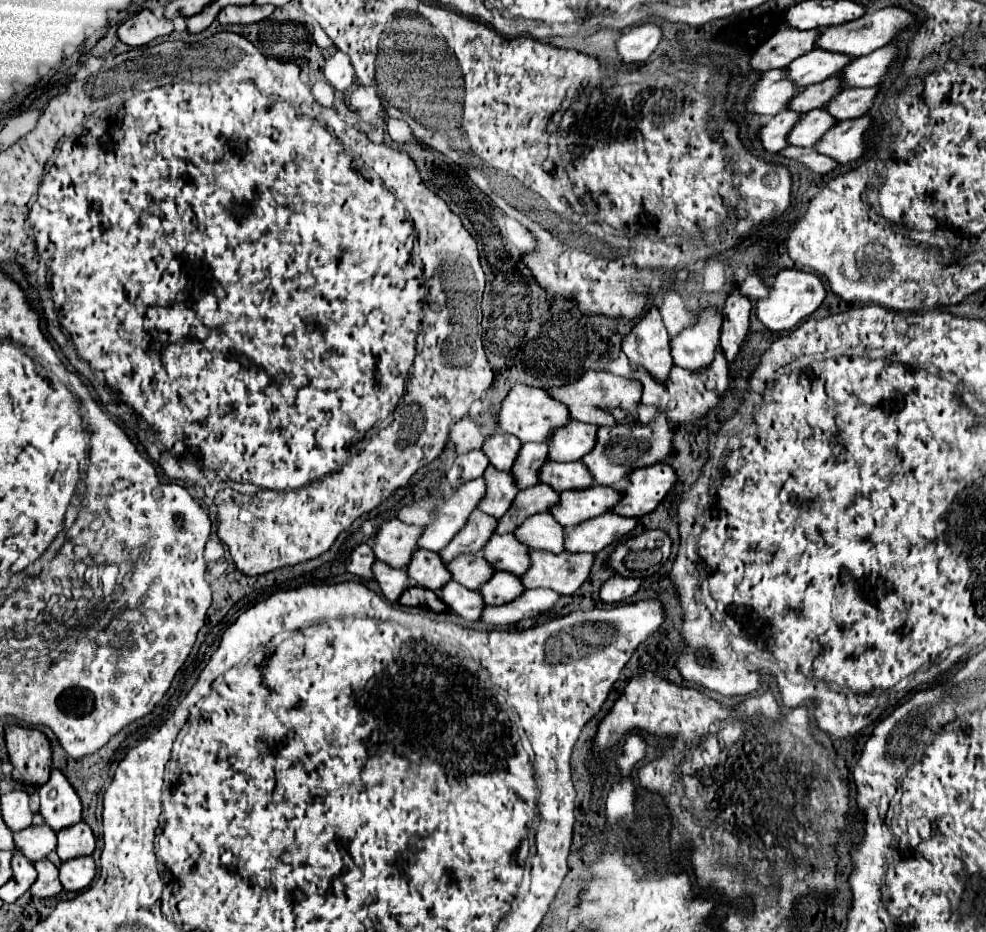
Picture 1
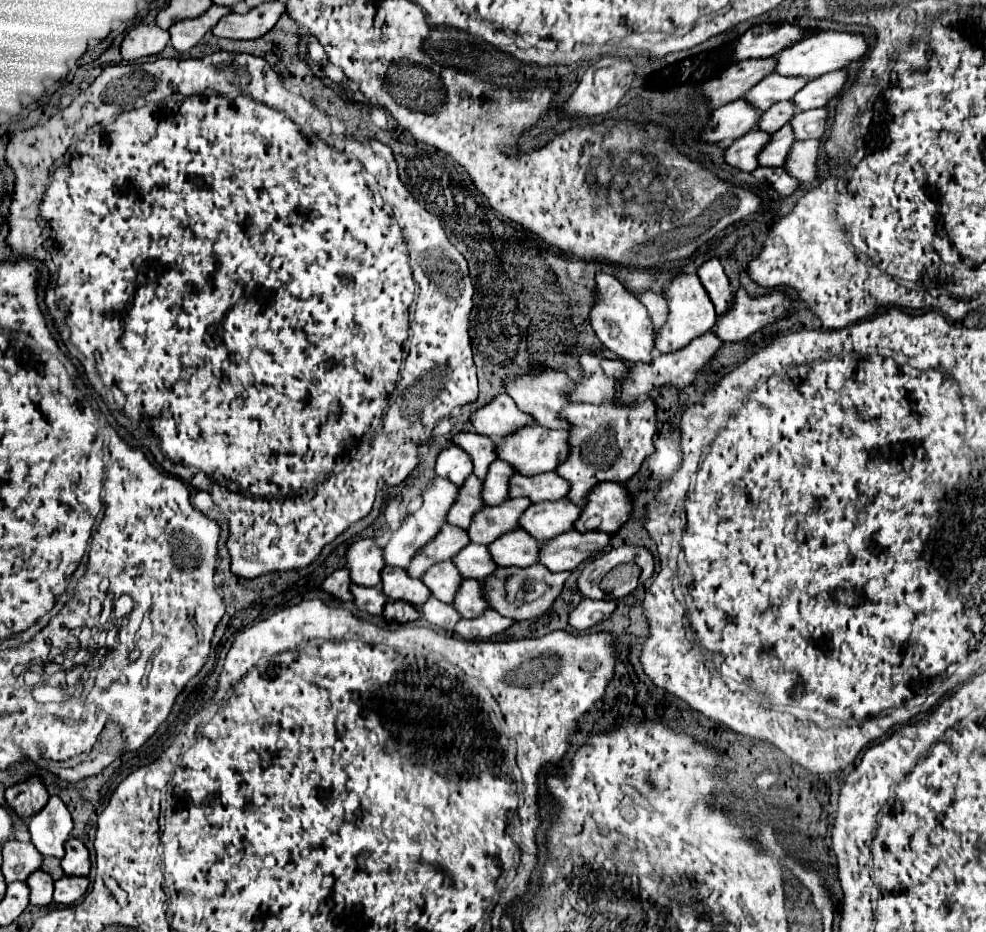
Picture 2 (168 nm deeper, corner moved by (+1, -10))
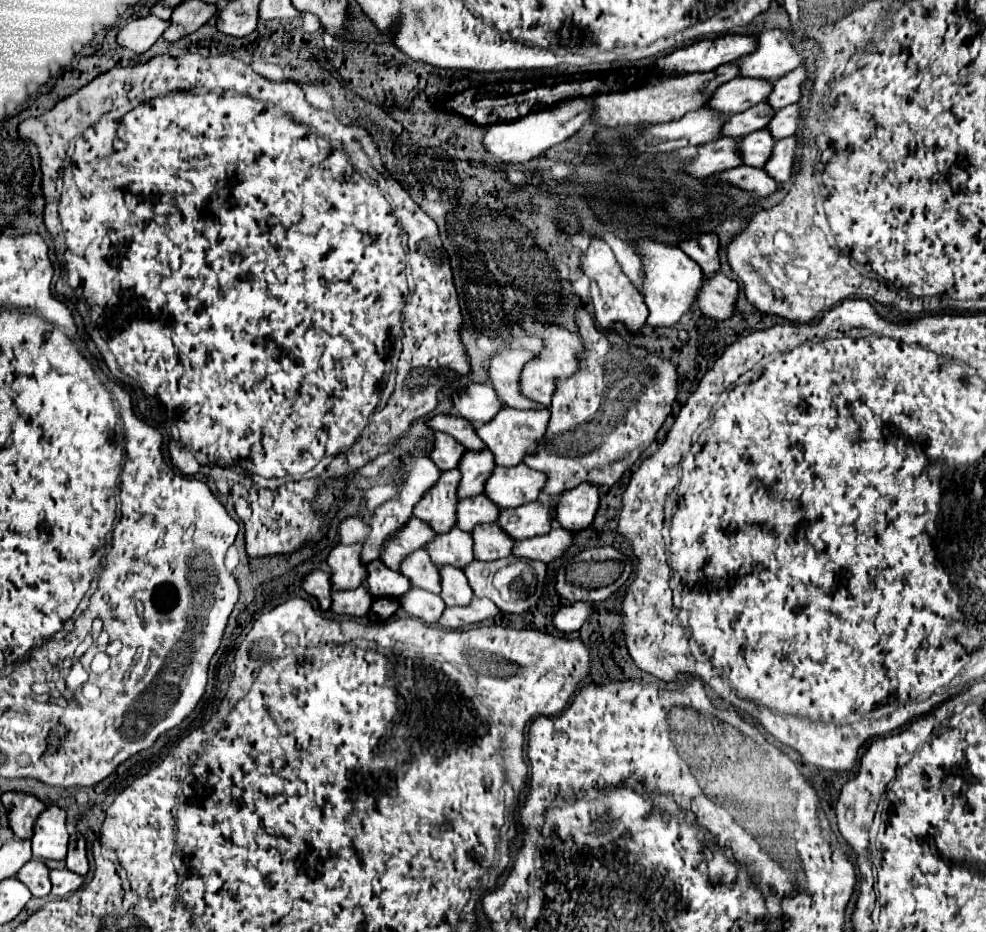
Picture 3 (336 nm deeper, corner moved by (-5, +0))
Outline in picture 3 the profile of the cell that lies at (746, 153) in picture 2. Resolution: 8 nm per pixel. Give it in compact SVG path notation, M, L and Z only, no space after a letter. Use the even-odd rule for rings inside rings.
M720 137L716 141L704 143L698 149L698 155L686 167L686 171L694 177L706 177L712 173L738 167L742 163L740 153L736 153L738 141L740 141L738 137Z

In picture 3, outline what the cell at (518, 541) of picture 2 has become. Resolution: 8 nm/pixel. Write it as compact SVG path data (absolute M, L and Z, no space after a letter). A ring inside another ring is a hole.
M496 523L492 525L478 525L474 531L474 557L480 561L494 561L500 557L512 555L512 537L504 533L502 529L496 529Z

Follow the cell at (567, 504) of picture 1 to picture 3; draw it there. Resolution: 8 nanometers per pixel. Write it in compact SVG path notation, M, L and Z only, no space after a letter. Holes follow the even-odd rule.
M550 499L520 505L516 509L502 509L498 525L518 541L544 535L552 529L552 513L548 513L548 505L552 505Z

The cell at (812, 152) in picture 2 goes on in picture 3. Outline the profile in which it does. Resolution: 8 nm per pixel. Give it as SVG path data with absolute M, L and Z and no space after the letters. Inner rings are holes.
M786 137L776 141L774 153L770 157L770 161L764 165L764 169L778 181L778 183L786 183L796 167L798 161L798 149L800 149L802 141L798 137Z

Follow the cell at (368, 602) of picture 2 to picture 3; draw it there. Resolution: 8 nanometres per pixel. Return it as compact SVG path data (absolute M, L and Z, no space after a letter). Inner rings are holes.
M362 585L352 591L340 591L340 593L334 591L332 593L332 611L340 613L340 615L362 617L362 615L368 615L372 601L374 601L374 597Z

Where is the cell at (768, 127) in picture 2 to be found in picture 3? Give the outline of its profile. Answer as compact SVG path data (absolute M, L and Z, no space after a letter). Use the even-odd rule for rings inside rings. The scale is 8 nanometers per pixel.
M768 103L754 105L750 109L746 109L744 113L732 115L726 121L726 125L722 129L722 135L728 135L728 137L746 137L748 133L764 129L768 125L768 119L772 119L772 113L776 113L776 111Z

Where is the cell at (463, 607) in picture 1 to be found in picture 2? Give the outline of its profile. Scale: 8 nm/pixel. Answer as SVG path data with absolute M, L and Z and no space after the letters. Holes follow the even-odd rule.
M430 597L424 605L416 607L420 611L420 617L426 619L430 625L442 629L442 631L452 631L454 623L458 623L460 615L454 611L454 607L446 603L438 603L438 599Z

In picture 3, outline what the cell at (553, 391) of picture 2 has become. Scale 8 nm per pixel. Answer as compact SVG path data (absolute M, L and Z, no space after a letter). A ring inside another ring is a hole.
M506 349L492 357L490 361L490 383L496 389L498 397L514 409L548 409L546 405L536 405L528 397L520 395L520 373L528 361L536 355L532 351Z

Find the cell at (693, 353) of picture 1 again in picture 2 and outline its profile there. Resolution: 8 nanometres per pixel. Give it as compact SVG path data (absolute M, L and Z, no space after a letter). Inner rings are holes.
M694 273L676 275L670 281L670 285L664 289L664 299L668 303L668 319L660 329L656 329L656 349L660 353L672 353L682 349L684 343L690 343L698 335L704 335L716 323L714 305L710 303L706 289L702 287L700 279Z

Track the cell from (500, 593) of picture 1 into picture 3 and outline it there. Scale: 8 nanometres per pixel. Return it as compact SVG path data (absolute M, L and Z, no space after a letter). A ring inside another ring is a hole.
M452 565L440 567L442 575L442 593L440 597L444 599L446 607L464 607L472 601L472 589L468 585L468 579L464 577L464 571Z

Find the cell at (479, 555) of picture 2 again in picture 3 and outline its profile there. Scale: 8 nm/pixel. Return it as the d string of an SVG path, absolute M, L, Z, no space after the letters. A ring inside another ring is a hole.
M452 529L448 533L438 535L428 547L428 553L436 565L454 565L464 569L464 565L474 561L472 553L472 533L464 533L462 529Z

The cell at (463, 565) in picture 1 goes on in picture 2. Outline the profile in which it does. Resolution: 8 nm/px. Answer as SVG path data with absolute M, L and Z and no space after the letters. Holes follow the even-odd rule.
M442 561L430 567L420 577L420 581L430 589L432 597L442 603L450 603L450 599L454 599L454 591L458 591L458 583L462 581L462 577L458 575L458 571L454 571L454 565L450 561Z

